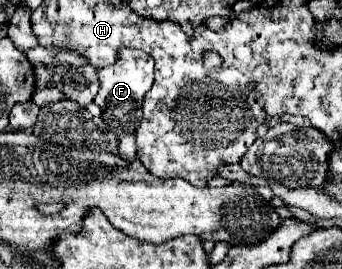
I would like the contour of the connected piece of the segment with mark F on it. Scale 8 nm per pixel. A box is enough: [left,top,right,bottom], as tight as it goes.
[95,48,153,136]

